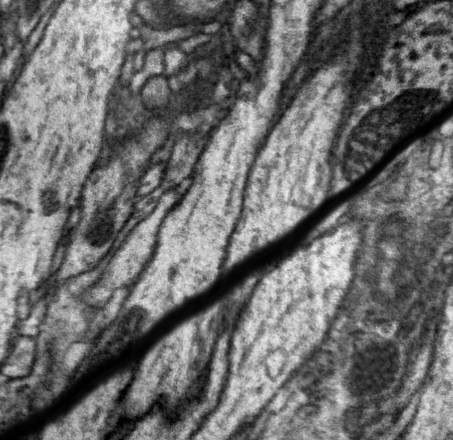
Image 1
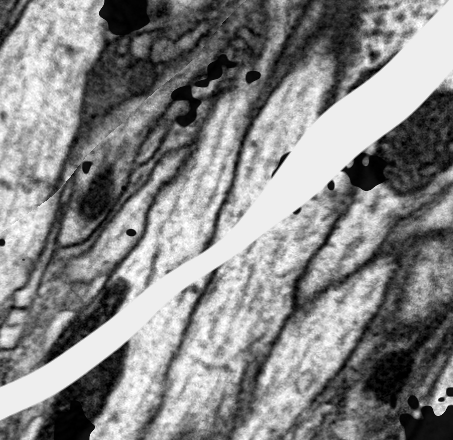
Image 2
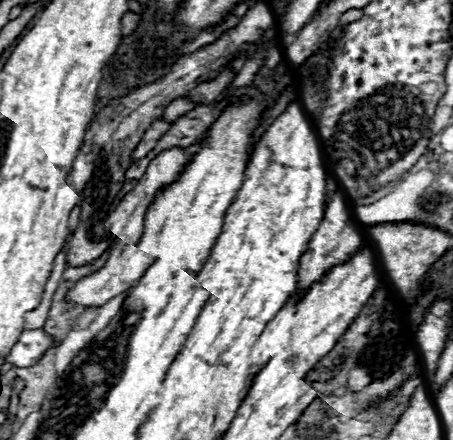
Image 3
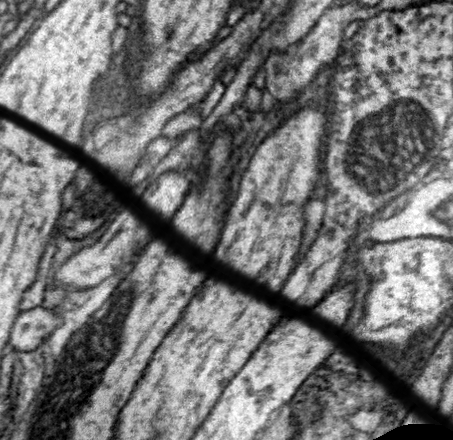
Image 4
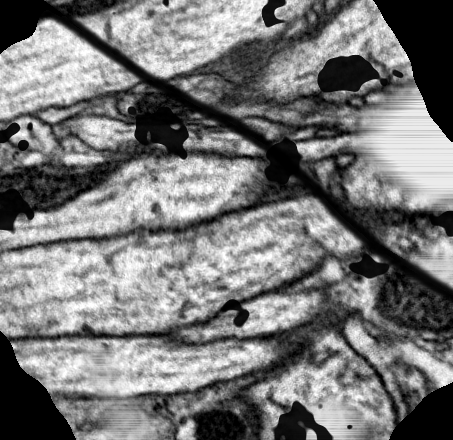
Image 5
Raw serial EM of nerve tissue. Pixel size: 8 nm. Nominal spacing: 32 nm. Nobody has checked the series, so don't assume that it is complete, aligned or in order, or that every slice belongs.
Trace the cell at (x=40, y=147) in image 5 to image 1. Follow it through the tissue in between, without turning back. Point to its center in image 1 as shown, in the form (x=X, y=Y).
(x=20, y=364)

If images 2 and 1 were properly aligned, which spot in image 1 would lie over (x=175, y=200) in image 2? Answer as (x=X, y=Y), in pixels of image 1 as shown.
(x=185, y=224)

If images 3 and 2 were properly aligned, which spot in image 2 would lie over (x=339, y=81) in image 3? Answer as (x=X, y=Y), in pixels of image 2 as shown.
(x=353, y=54)

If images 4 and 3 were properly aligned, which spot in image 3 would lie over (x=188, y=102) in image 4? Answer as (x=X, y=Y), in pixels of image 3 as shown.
(x=195, y=83)

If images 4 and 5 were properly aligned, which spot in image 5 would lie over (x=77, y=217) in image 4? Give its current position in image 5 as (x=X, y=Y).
(x=133, y=101)

